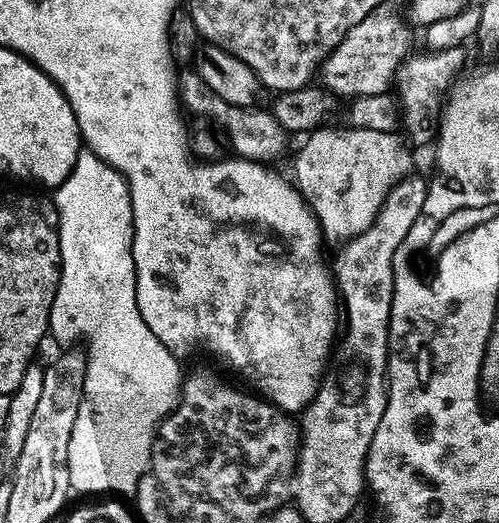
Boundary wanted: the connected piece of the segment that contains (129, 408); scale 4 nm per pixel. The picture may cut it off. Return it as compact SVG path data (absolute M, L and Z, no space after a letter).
M79 155L72 171L68 175L70 185L57 186L52 200L54 208L62 205L62 212L58 214L58 238L60 239L60 251L62 252L62 274L60 283L56 291L56 299L52 303L50 312L50 329L56 331L61 325L70 325L70 329L78 337L86 340L86 361L84 357L84 391L82 392L82 402L76 415L76 423L72 423L72 439L68 443L68 475L70 476L70 487L75 494L77 493L104 493L100 495L120 495L116 493L137 494L138 481L146 474L150 464L150 448L154 446L154 439L158 424L166 418L175 405L178 403L182 382L184 380L184 369L178 366L179 358L170 352L152 331L148 331L148 323L138 310L136 303L136 267L130 254L130 242L134 236L134 216L132 215L132 203L130 202L130 192L126 186L126 180L121 173L109 165L107 161L101 161L99 157L93 155Z

